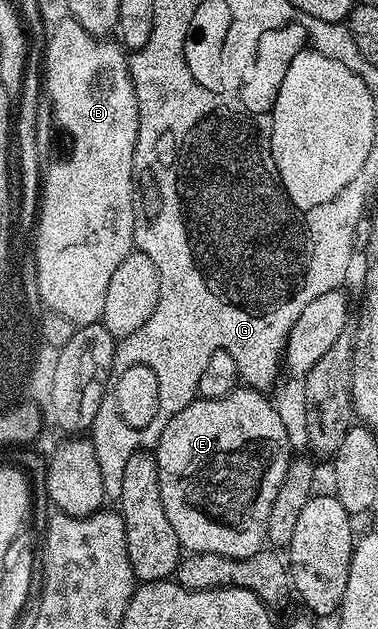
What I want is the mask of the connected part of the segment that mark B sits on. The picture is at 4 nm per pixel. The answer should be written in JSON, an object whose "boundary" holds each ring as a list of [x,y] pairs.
{"boundary":[[[64,18],[64,21],[56,29],[51,29],[50,35],[47,37],[47,47],[43,54],[42,88],[46,93],[47,99],[50,101],[50,111],[55,123],[59,127],[61,124],[68,131],[69,138],[72,139],[72,157],[65,162],[64,169],[61,172],[45,171],[42,176],[42,195],[39,197],[38,203],[38,223],[34,228],[34,233],[36,232],[34,257],[36,262],[37,290],[39,292],[38,300],[45,309],[46,307],[49,308],[49,313],[66,318],[75,326],[94,324],[101,319],[103,300],[106,298],[110,278],[113,277],[114,270],[117,270],[123,260],[134,251],[132,239],[134,238],[136,202],[134,199],[132,163],[134,162],[134,150],[136,149],[136,139],[138,138],[140,115],[138,114],[136,91],[132,85],[132,75],[128,69],[128,62],[129,57],[119,43],[113,42],[108,38],[92,36],[86,30],[82,30],[82,26],[77,20],[71,18]]]}

